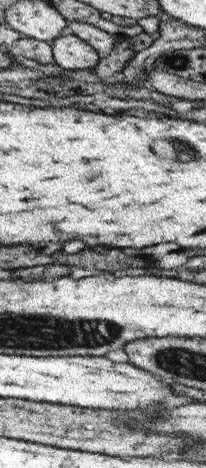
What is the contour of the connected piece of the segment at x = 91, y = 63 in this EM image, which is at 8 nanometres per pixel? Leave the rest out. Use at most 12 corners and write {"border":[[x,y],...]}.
{"border":[[62,33],[50,46],[66,70],[92,69],[100,58],[91,45]]}

